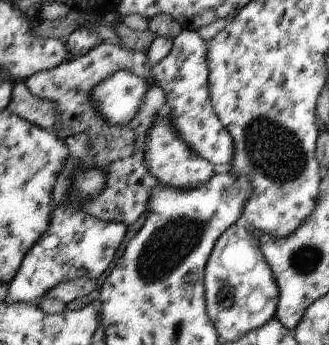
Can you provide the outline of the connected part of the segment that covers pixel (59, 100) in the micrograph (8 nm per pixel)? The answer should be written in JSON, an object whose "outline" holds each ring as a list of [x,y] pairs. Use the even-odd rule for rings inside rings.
{"outline":[[[102,42],[90,53],[77,59],[70,58],[58,69],[35,74],[27,80],[35,96],[41,96],[43,100],[57,104],[59,124],[55,126],[54,131],[64,136],[64,142],[70,148],[66,169],[59,174],[59,181],[55,186],[55,209],[59,206],[75,206],[85,210],[94,218],[104,222],[123,222],[125,226],[139,220],[139,216],[145,210],[150,210],[152,193],[159,188],[160,183],[147,166],[147,140],[150,138],[155,122],[158,121],[160,112],[166,109],[166,92],[160,86],[151,86],[146,102],[138,110],[134,120],[127,126],[113,126],[99,116],[91,98],[91,90],[95,89],[95,84],[103,82],[105,78],[113,76],[119,70],[131,70],[135,74],[142,75],[143,78],[149,78],[151,68],[150,60],[143,52]],[[83,168],[103,170],[103,174],[106,174],[105,188],[97,196],[87,200],[75,198],[75,172]]]}

